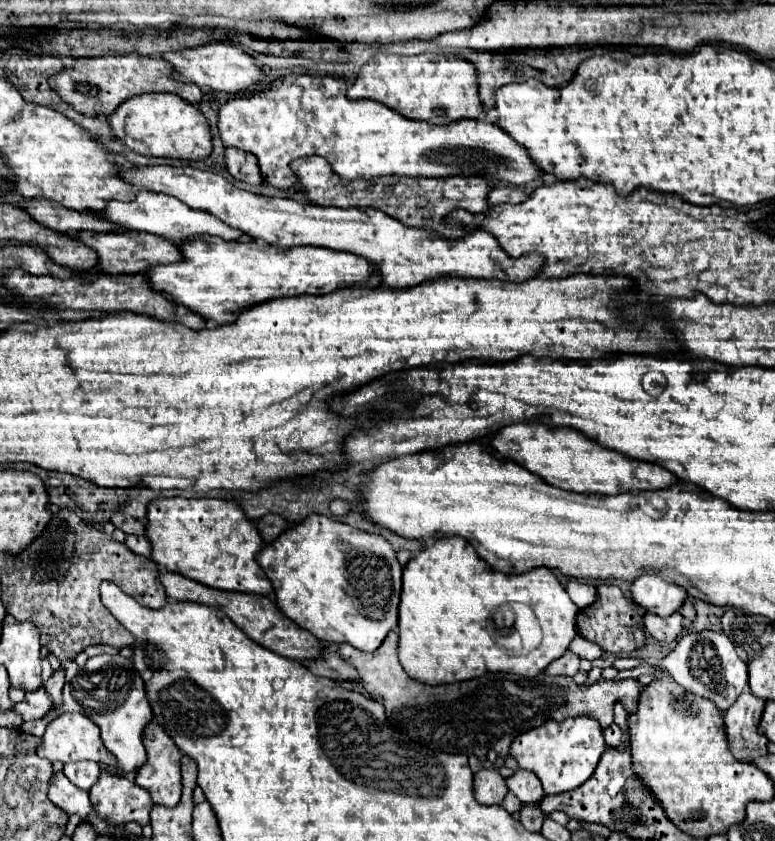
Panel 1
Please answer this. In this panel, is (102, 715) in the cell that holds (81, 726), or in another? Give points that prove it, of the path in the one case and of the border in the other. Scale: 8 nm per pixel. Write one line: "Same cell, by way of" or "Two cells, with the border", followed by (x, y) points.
Two cells, with the border (63, 713), (82, 713), (100, 727), (100, 736), (104, 748), (112, 756), (115, 756), (118, 761), (116, 767), (103, 767)

